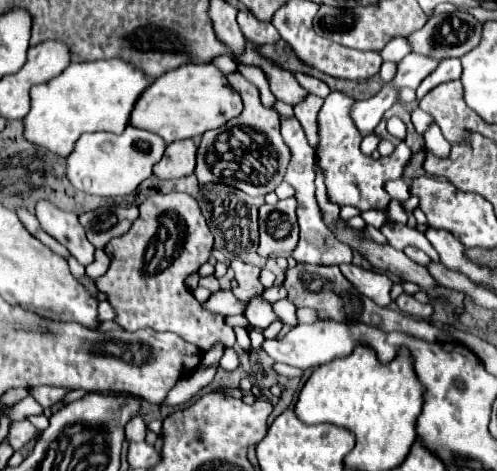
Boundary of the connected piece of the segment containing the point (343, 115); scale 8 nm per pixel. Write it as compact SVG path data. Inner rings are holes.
M331 91L325 97L317 115L319 143L315 149L315 163L321 167L321 175L327 187L327 197L331 199L331 203L337 203L339 207L351 205L361 211L387 209L391 197L385 191L385 181L402 178L404 168L411 159L411 149L405 143L401 143L393 155L383 157L383 159L373 159L371 155L363 155L361 153L363 135L357 131L349 115L353 103L355 101L341 91Z

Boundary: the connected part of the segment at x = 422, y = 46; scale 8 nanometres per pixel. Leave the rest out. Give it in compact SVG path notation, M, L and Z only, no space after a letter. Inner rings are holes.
M453 11L453 13L445 13L445 15L431 15L429 21L415 33L407 35L407 43L411 47L411 53L417 55L425 55L437 61L449 59L449 57L463 57L465 53L469 53L473 47L477 47L479 39L481 39L481 23L463 13L463 11Z

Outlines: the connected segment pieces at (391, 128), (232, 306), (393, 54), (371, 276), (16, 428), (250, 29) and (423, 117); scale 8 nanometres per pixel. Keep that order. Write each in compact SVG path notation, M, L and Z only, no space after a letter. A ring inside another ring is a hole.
M391 117L391 119L387 121L387 131L389 131L395 139L399 139L399 141L405 139L405 125L403 125L403 121L401 121L399 117Z
M217 291L205 303L201 303L201 307L219 315L241 315L247 309L247 301L241 303L231 291Z
M399 37L399 39L393 39L383 51L381 51L381 57L385 61L393 61L393 63L399 63L399 59L403 59L407 55L407 43L405 43L405 37Z
M353 263L349 265L341 265L341 273L353 283L353 287L363 293L365 297L369 297L371 301L375 301L381 307L387 307L391 303L389 291L393 281L377 271L365 271Z
M25 419L25 421L11 421L9 425L9 433L7 433L7 441L11 447L15 449L23 449L23 445L35 435L35 427Z
M241 11L237 15L237 23L239 23L245 39L251 39L253 43L267 45L267 43L277 43L281 39L279 31L269 21L259 21L249 11Z
M417 109L417 111L413 111L413 113L411 113L411 121L413 121L413 125L415 125L417 133L423 137L423 133L425 133L425 131L429 129L429 125L433 123L433 117L431 117L431 115L427 115L425 111Z

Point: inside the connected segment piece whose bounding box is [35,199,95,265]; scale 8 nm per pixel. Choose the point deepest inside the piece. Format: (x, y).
(65, 227)

